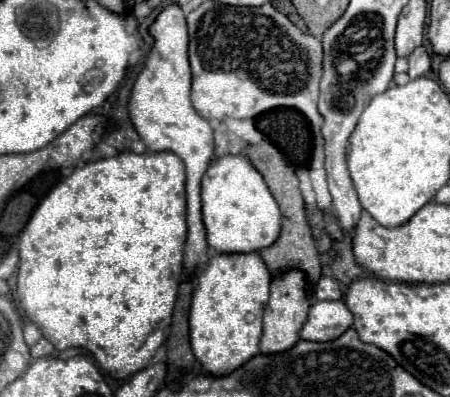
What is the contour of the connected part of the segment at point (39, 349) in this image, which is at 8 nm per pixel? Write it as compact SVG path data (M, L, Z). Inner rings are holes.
M39 339L33 347L31 347L31 357L33 359L43 359L43 357L49 357L53 355L53 345L47 341L47 339Z

